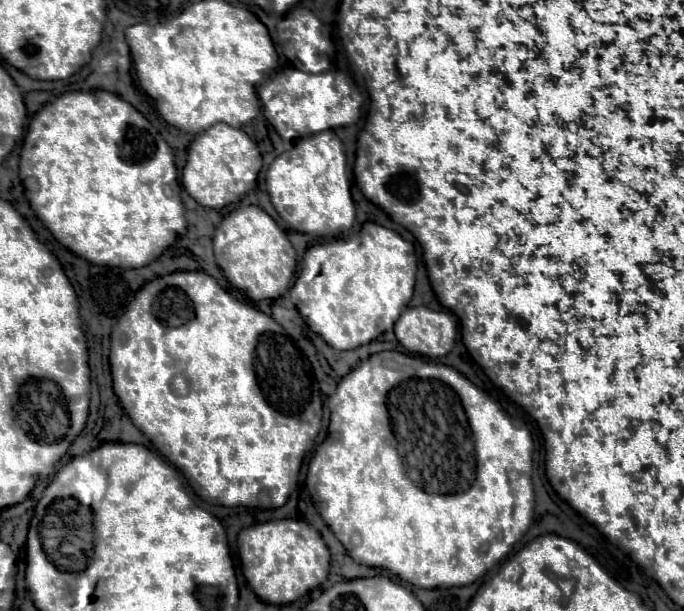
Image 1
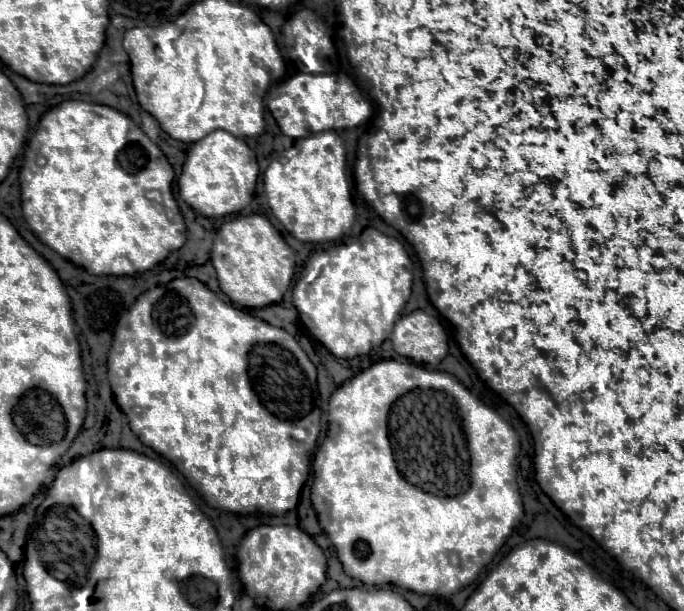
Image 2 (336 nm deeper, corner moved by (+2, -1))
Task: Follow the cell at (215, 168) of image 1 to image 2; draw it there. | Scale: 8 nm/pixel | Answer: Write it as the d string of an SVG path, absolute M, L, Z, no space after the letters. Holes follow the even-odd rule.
M215 130L207 134L203 140L191 144L177 184L181 198L195 212L209 218L219 218L241 212L251 202L257 176L259 166L255 152L241 138L225 130Z

